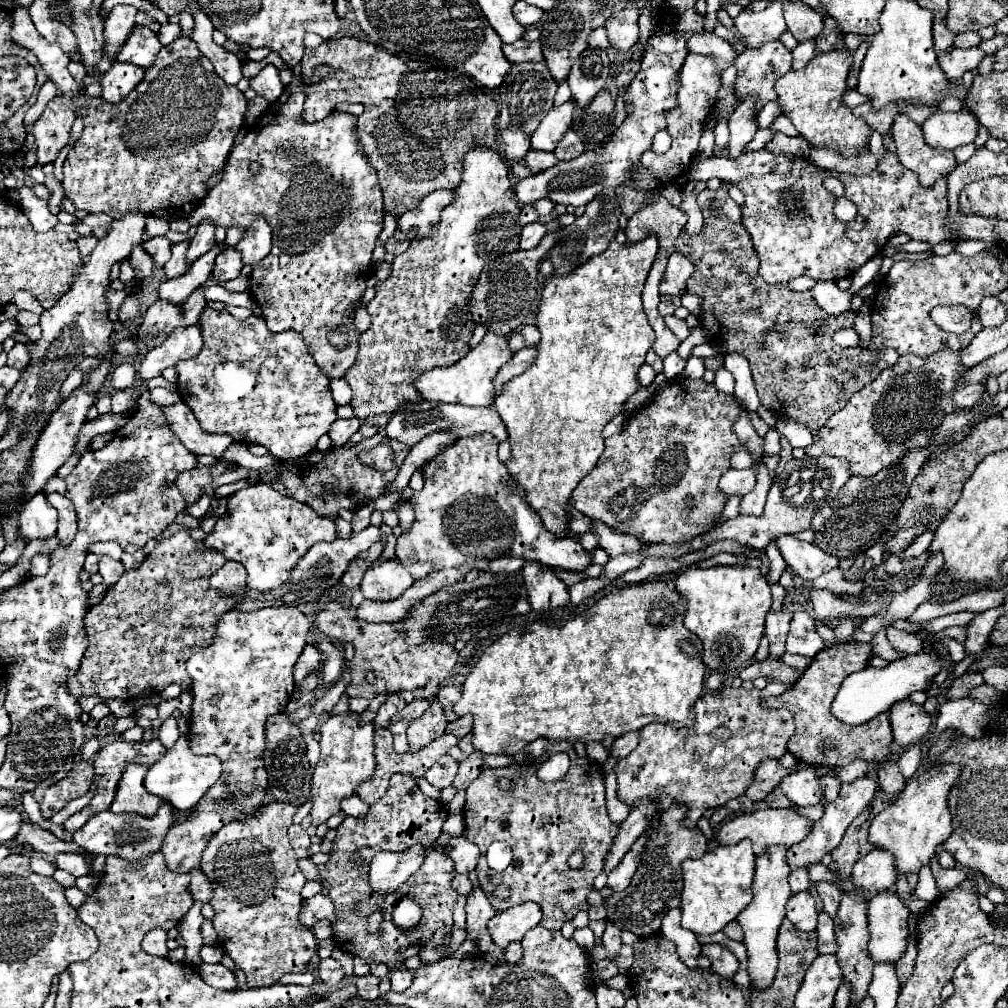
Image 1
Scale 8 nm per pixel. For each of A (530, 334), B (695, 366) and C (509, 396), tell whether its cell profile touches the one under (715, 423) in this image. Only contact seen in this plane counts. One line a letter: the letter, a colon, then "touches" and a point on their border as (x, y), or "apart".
A: apart
B: touches (691, 377)
C: touches (587, 473)

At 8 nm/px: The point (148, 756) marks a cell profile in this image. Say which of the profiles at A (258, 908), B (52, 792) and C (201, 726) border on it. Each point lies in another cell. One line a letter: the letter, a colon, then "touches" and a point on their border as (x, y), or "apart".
A: apart
B: touches (94, 773)
C: apart

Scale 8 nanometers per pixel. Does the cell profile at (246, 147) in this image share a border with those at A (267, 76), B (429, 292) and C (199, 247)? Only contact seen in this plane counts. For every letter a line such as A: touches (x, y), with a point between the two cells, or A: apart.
A: touches (279, 97)
B: touches (355, 356)
C: touches (209, 222)

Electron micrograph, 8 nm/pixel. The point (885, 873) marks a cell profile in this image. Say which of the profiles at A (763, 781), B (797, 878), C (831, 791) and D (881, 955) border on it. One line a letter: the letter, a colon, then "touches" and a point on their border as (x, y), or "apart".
A: apart
B: apart
C: apart
D: touches (880, 892)

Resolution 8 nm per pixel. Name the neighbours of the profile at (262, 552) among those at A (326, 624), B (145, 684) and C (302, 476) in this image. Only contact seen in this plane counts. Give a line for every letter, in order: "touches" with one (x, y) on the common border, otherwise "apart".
A: apart
B: touches (215, 550)
C: touches (311, 508)

